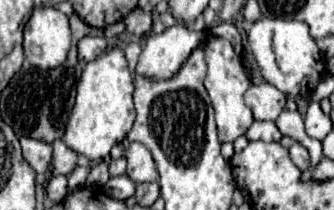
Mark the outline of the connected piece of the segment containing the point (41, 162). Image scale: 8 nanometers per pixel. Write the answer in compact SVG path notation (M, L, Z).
M21 136L21 150L23 150L23 158L27 160L27 164L37 172L43 174L49 168L51 162L51 146L27 136Z

